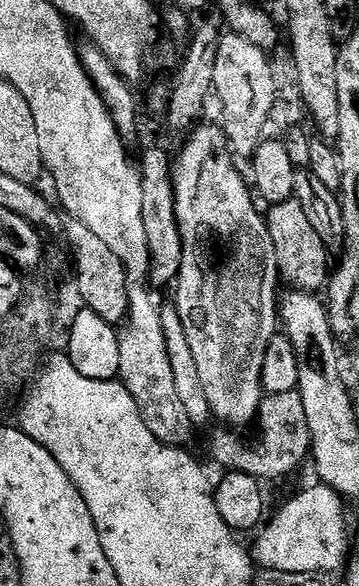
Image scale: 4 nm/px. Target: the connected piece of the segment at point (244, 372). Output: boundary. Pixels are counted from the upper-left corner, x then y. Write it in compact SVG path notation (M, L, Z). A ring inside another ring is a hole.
M198 125L184 139L185 147L173 158L173 187L175 188L175 220L179 226L179 236L183 246L183 264L181 271L177 273L175 289L177 289L177 299L175 305L178 310L179 318L183 322L183 329L187 334L188 347L191 348L192 355L195 356L195 365L199 371L199 381L203 384L203 393L207 396L209 413L218 423L224 424L229 428L237 426L253 426L257 420L257 413L261 407L263 391L261 388L261 377L263 376L263 360L271 340L279 333L279 275L277 272L277 257L275 256L275 244L269 235L269 227L266 219L257 211L258 203L255 201L255 194L247 185L247 178L240 174L233 167L235 163L234 155L229 149L229 142L225 138L225 131L220 125L213 126Z

